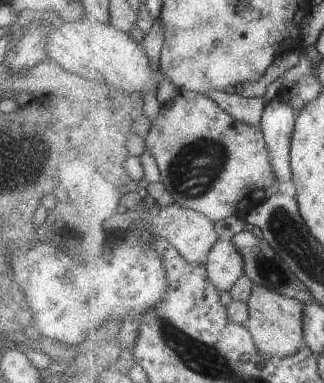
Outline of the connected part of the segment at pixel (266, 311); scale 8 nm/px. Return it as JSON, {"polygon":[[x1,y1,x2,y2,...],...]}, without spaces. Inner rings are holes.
{"polygon":[[256,286,254,295,249,301,251,316,245,323,254,335,258,347,268,357,290,357,296,355,303,347,305,337,305,317,307,314,306,304,296,298,282,295,272,288]]}

